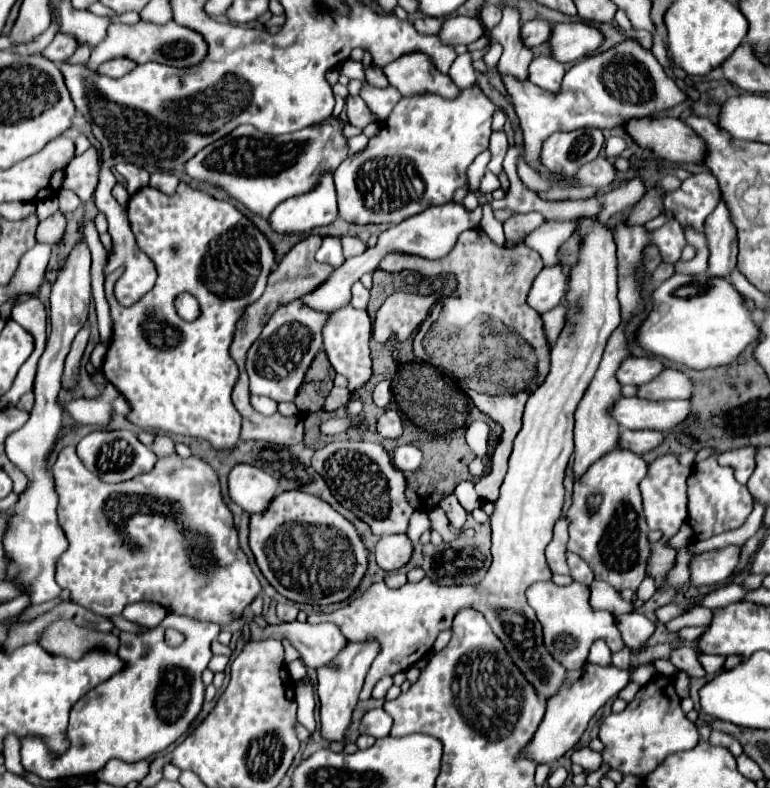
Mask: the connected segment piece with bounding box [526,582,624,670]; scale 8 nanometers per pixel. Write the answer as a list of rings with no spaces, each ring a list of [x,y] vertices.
[[[538,582],[528,588],[526,596],[528,596],[528,604],[536,610],[538,620],[544,628],[544,642],[550,654],[566,670],[580,670],[580,666],[586,664],[590,646],[596,640],[604,640],[612,652],[618,652],[624,648],[614,616],[606,610],[592,610],[588,602],[590,598],[588,586],[578,584],[578,582],[572,582],[570,586],[556,586],[554,582]]]

